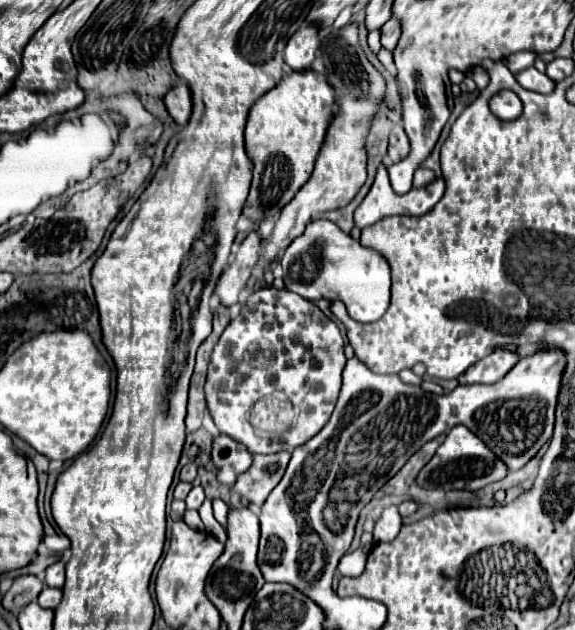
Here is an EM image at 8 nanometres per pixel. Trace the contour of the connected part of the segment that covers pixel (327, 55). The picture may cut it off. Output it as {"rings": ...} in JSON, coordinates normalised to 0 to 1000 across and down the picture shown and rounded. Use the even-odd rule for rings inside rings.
{"rings":[[[619,37],[598,40],[591,49],[570,56],[560,71],[560,90],[563,90],[570,129],[577,132],[581,141],[595,144],[595,154],[588,154],[584,160],[588,176],[581,179],[581,192],[570,202],[567,224],[557,237],[557,246],[550,252],[536,294],[529,294],[529,300],[522,300],[522,306],[515,306],[515,313],[490,332],[487,348],[480,351],[480,360],[466,379],[466,389],[459,395],[463,427],[470,427],[470,421],[483,411],[490,395],[497,395],[508,386],[508,379],[515,379],[529,367],[539,344],[546,344],[550,338],[563,338],[563,335],[577,335],[577,332],[591,332],[605,325],[637,287],[633,217],[637,217],[647,183],[664,167],[668,125],[643,103],[630,75],[623,71]]]}

